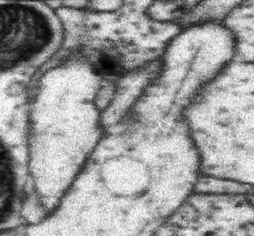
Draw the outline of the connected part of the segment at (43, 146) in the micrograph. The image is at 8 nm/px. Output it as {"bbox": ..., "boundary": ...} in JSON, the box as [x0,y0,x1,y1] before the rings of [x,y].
{"bbox":[29,43,105,215],"boundary":[[[81,43],[67,51],[67,57],[61,59],[57,65],[51,62],[45,73],[39,72],[39,77],[33,81],[35,98],[29,102],[29,135],[30,135],[30,160],[29,171],[33,177],[33,183],[37,185],[35,191],[39,195],[39,201],[43,205],[45,215],[55,213],[55,209],[61,205],[61,199],[69,191],[69,185],[77,179],[81,169],[85,167],[89,153],[97,147],[97,143],[105,137],[105,129],[101,127],[102,111],[96,106],[96,97],[102,89],[103,73],[90,60],[90,47]]]}

